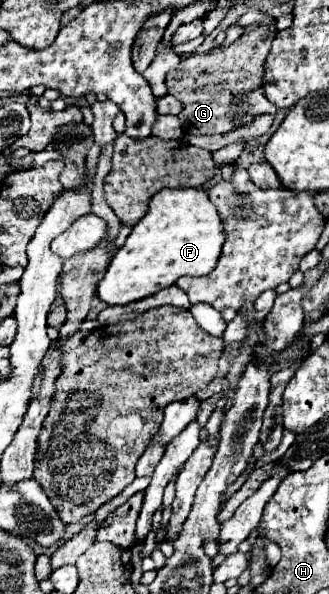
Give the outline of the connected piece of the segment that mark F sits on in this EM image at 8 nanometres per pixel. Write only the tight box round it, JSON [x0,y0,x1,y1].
[98,189,224,305]

